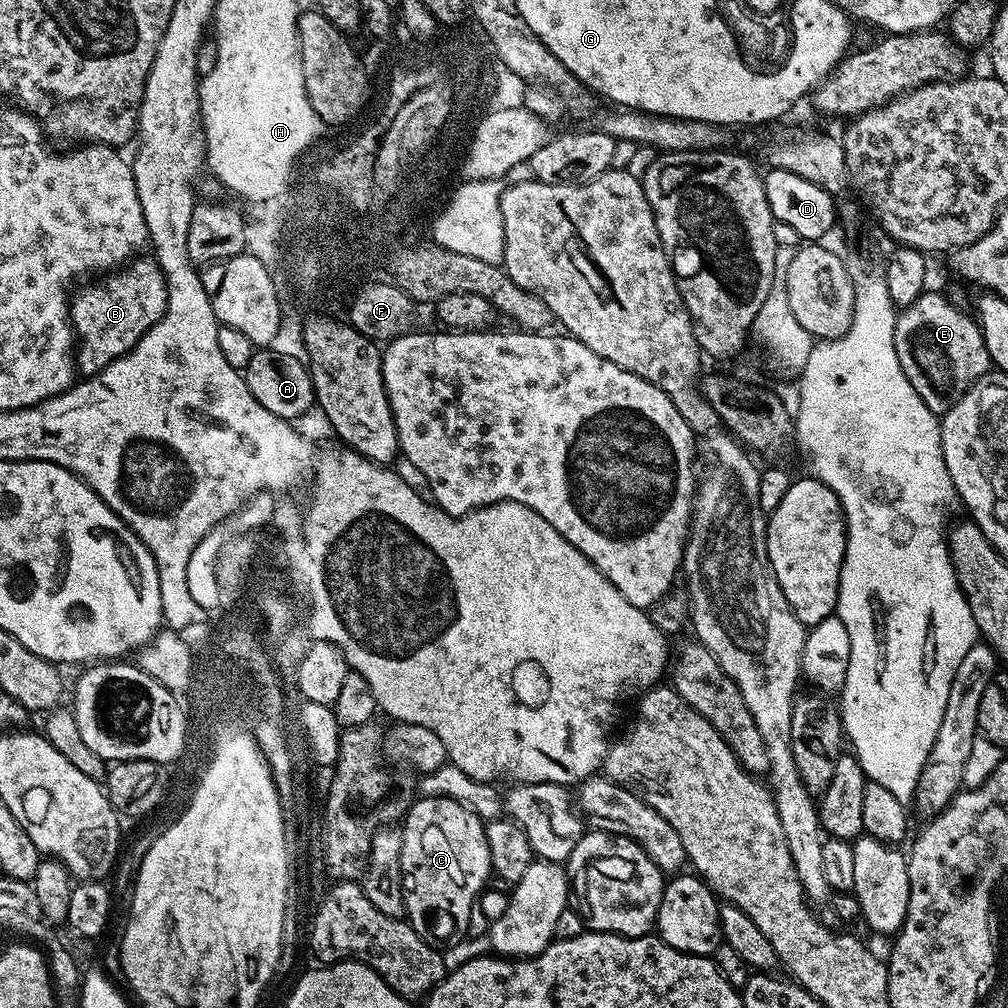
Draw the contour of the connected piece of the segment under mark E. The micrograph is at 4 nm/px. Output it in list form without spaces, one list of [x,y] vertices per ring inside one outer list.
[[[925,290],[911,306],[897,315],[894,346],[898,350],[898,362],[902,362],[906,378],[910,378],[910,386],[918,390],[922,402],[926,402],[926,406],[930,406],[930,410],[937,414],[949,412],[960,401],[965,390],[992,368],[992,359],[986,350],[980,325],[969,313],[967,316],[966,313],[959,312],[946,297],[939,296],[932,290]]]

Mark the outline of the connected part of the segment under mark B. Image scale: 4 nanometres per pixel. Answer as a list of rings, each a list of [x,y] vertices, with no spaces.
[[[144,259],[125,264],[71,297],[70,319],[76,343],[74,359],[85,377],[96,375],[119,356],[125,356],[162,318],[168,301],[164,275],[155,259]]]

